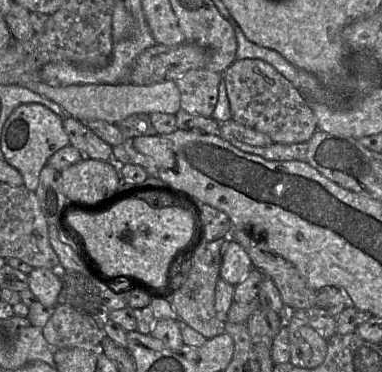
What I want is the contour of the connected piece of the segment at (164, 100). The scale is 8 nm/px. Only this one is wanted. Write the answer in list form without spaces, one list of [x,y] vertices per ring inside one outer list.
[[[165,81],[149,86],[132,83],[115,84],[113,86],[78,84],[68,86],[50,86],[45,82],[19,85],[26,87],[60,105],[65,112],[79,120],[102,120],[116,125],[133,114],[152,113],[176,114],[181,109],[181,97],[176,81]]]

